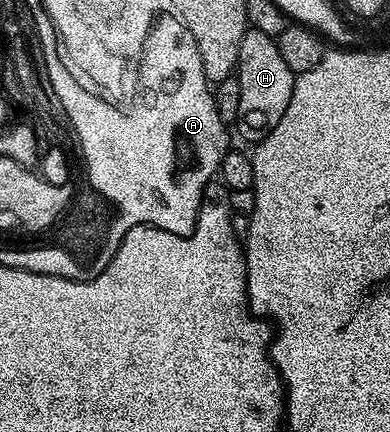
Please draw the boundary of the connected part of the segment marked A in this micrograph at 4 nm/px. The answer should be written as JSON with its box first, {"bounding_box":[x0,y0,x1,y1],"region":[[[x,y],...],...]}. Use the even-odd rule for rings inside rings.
{"bounding_box":[49,17,230,270],"region":[[[179,17],[161,18],[158,29],[154,31],[152,41],[148,43],[147,55],[144,55],[143,74],[141,77],[141,99],[137,99],[131,114],[122,117],[116,110],[97,102],[92,95],[85,94],[73,83],[70,69],[64,62],[55,64],[49,79],[56,96],[61,98],[74,120],[75,138],[82,141],[82,162],[92,171],[92,178],[97,188],[107,192],[112,199],[124,207],[124,219],[116,231],[112,231],[112,240],[108,242],[105,255],[100,255],[98,270],[106,269],[113,253],[124,239],[124,235],[139,223],[161,227],[175,235],[192,235],[196,228],[196,219],[200,216],[200,202],[204,200],[204,190],[220,170],[224,154],[230,150],[228,143],[229,128],[218,117],[216,96],[210,90],[206,73],[202,69],[202,57],[194,41],[194,33],[186,29]]]}

